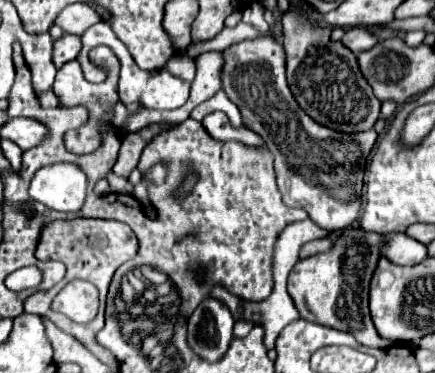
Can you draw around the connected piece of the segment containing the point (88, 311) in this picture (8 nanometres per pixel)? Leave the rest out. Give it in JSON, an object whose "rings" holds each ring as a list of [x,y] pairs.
{"rings":[[[86,280],[68,282],[54,298],[52,309],[74,322],[92,322],[98,314],[98,290]]]}

